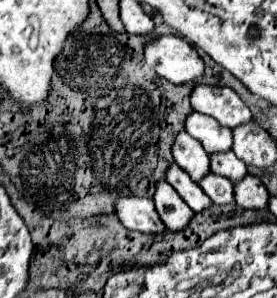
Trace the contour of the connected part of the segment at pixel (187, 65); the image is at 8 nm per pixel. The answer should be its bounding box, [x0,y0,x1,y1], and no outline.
[144,36,204,84]

